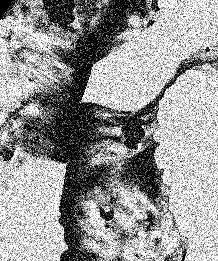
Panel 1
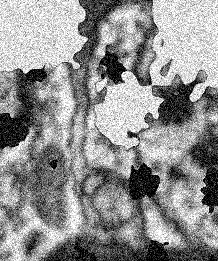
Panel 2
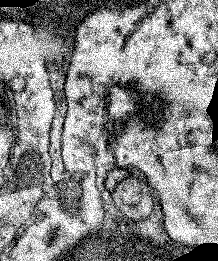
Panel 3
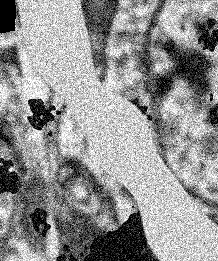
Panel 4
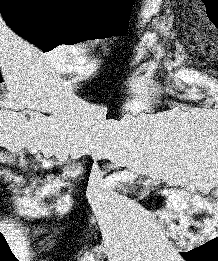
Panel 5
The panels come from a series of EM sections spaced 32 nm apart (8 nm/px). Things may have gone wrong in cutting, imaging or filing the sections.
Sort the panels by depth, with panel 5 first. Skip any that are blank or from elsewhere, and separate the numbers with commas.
5, 2, 3, 4, 1

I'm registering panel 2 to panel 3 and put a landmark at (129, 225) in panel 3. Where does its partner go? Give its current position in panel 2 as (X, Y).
(108, 230)

